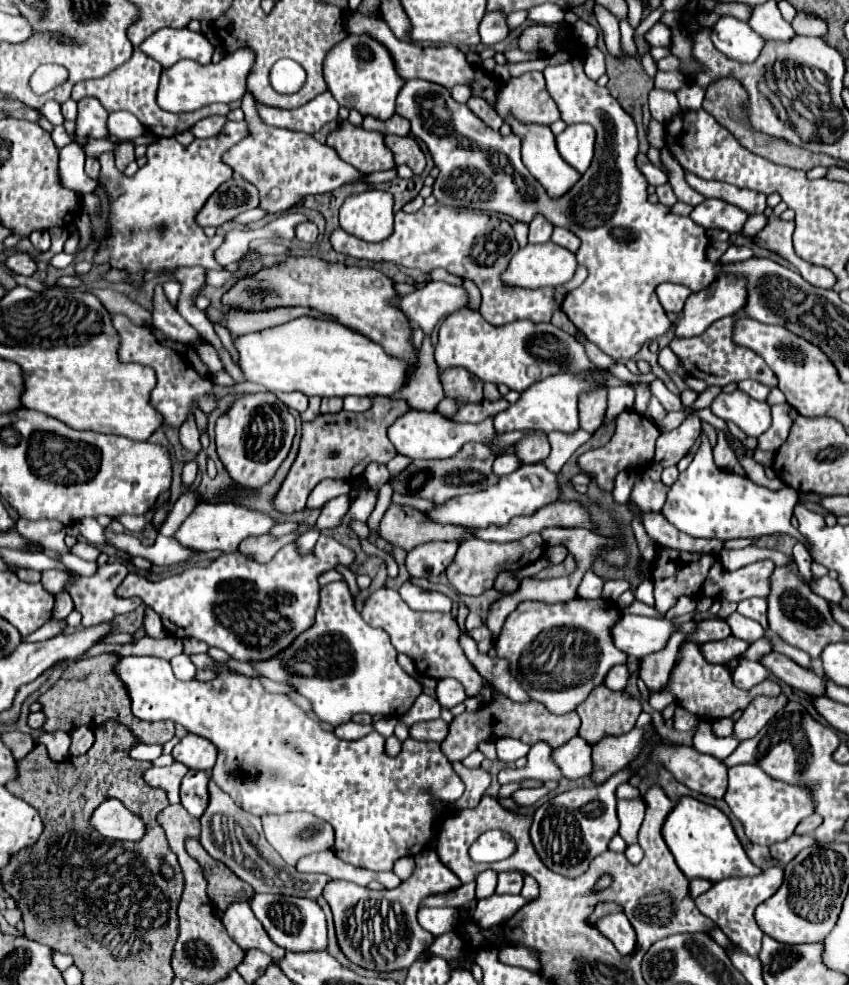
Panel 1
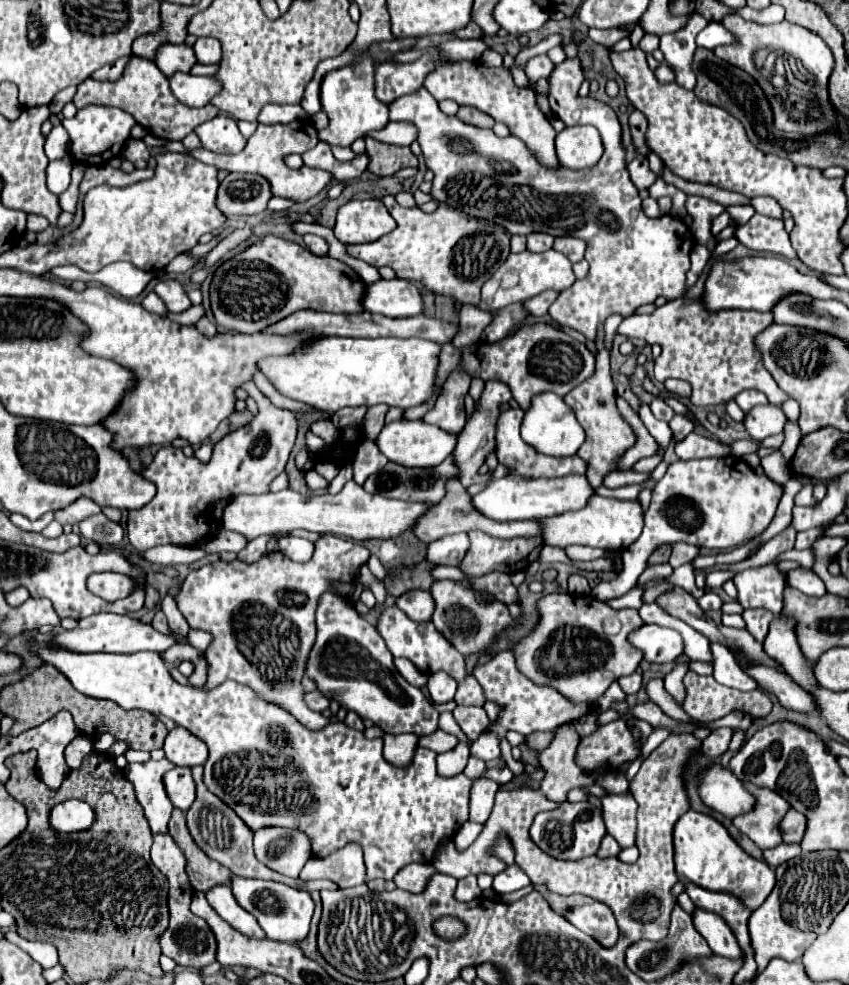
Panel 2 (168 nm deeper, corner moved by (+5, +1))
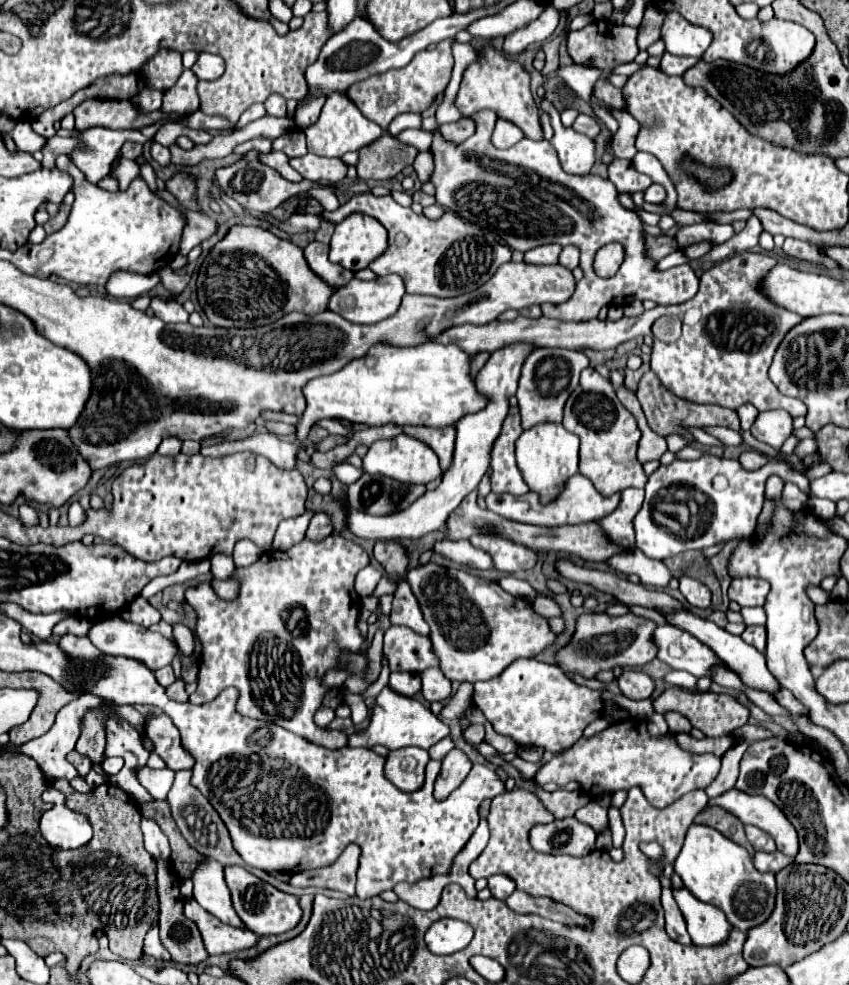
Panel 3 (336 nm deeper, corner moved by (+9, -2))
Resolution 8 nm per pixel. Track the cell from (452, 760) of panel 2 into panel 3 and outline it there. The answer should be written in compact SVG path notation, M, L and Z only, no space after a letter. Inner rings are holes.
M453 749L443 759L443 781L435 781L435 799L445 799L453 789L457 789L473 763L461 749Z

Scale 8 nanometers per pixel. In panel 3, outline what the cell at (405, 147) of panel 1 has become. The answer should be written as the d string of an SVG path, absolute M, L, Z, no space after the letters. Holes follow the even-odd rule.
M383 133L377 141L365 145L359 151L357 175L359 179L391 179L403 167L411 165L417 155L417 149L405 143L399 143L389 133Z

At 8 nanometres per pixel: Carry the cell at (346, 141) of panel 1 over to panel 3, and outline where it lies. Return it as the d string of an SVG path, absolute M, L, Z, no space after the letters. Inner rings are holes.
M313 153L289 161L293 169L297 169L305 179L311 181L331 181L339 183L347 175L347 165L341 159L327 159Z

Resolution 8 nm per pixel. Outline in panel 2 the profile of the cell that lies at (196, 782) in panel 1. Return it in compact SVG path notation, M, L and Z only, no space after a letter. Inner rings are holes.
M173 768L163 776L163 784L167 790L167 796L175 808L181 808L183 812L193 804L195 800L195 782L191 778L189 768Z

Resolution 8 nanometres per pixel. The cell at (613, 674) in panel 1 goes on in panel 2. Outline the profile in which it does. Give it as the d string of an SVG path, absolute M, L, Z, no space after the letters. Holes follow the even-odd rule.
M633 672L629 676L621 676L619 684L621 684L621 688L623 688L625 694L637 694L639 688L641 688L641 684L643 684L643 676L641 676L641 672L639 674Z

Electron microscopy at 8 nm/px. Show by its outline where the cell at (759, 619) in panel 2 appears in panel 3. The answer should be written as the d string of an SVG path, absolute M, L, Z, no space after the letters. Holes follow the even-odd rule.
M749 625L741 635L749 645L757 647L757 651L765 651L765 627L763 625Z

